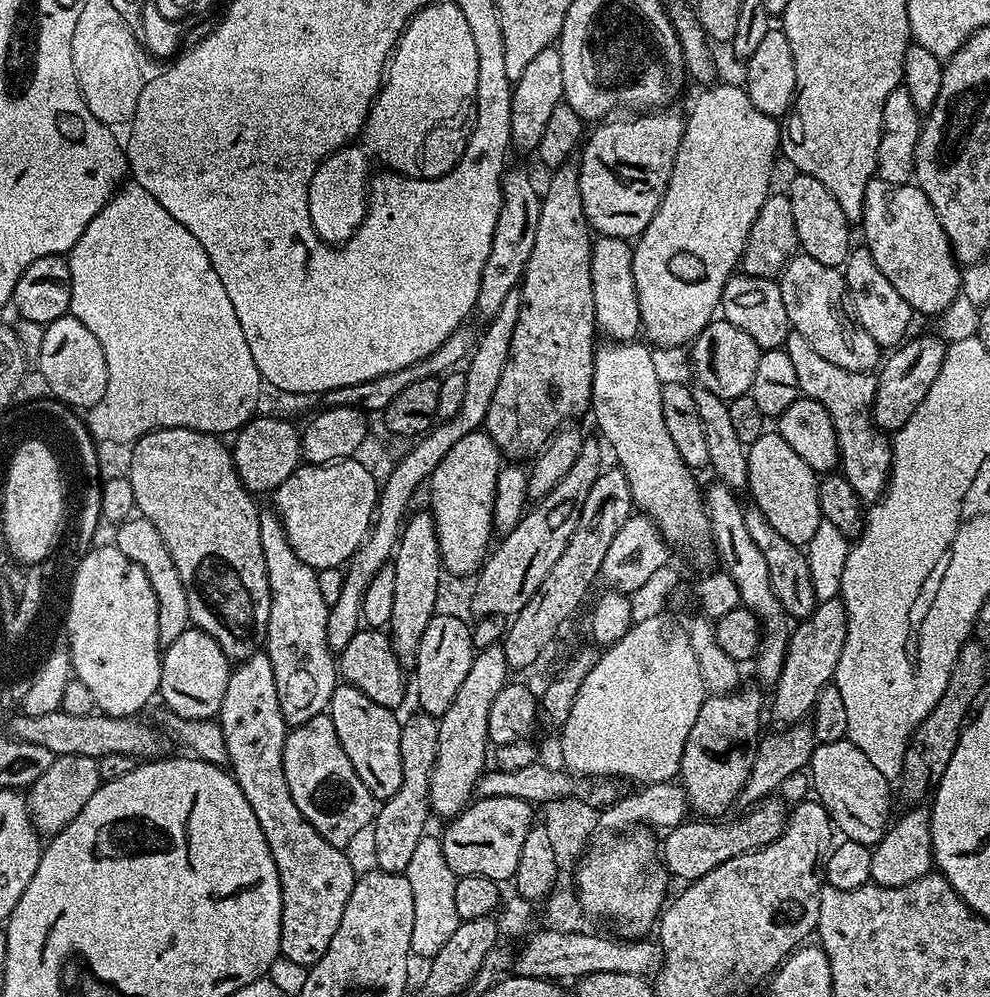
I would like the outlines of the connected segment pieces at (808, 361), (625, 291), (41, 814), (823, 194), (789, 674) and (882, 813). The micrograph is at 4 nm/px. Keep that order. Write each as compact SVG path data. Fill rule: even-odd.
M795 331L788 334L786 351L790 354L790 362L794 362L801 393L809 396L814 402L822 402L822 406L826 406L826 412L834 422L834 432L838 434L840 447L839 471L846 478L846 482L854 486L861 500L879 500L888 489L888 477L892 474L892 446L889 437L872 421L876 376L871 371L855 373L826 362L806 338Z
M597 235L590 254L590 286L594 290L594 318L596 327L609 341L632 342L641 335L638 294L632 269L633 245L622 238Z
M58 756L50 770L27 789L28 813L41 837L51 838L59 834L70 821L78 818L78 810L94 798L102 783L96 761L94 756Z
M796 174L793 177L786 189L786 195L790 202L790 210L794 210L799 251L825 266L840 268L848 259L848 253L854 244L846 214L842 214L842 208L835 201L834 194L830 194L830 190L826 190L826 186L818 182L818 178L810 178L803 174Z
M837 598L835 600L821 600L817 603L816 609L806 617L799 621L800 624L791 629L788 637L788 649L786 650L786 658L782 666L782 674L777 678L772 700L770 696L770 708L772 704L772 712L781 721L784 726L791 726L804 717L807 717L813 706L816 704L816 699L820 691L827 684L833 683L836 667L838 666L838 658L842 658L842 646L846 644L846 626L848 625L848 615L844 609L843 600Z
M845 738L838 742L817 743L812 752L810 788L843 839L874 846L888 833L888 825L894 816L893 785L851 740Z

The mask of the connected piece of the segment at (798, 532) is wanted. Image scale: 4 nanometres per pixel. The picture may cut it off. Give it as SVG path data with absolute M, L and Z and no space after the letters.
M775 430L765 431L762 438L758 438L758 442L747 445L748 449L748 486L747 491L752 492L751 503L762 510L762 514L766 514L766 522L770 526L774 526L774 530L778 530L778 534L782 534L782 538L786 538L786 542L791 544L799 544L806 546L810 542L810 538L814 538L814 530L818 530L822 519L820 507L818 506L818 494L820 493L820 485L818 483L817 473L810 470L810 466L806 466L806 462L802 462L802 458L798 458L798 453L791 448L786 438L782 438L780 433Z

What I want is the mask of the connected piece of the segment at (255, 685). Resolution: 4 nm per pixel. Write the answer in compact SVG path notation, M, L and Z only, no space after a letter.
M261 650L249 660L237 663L226 686L226 698L218 723L226 738L227 767L238 782L278 866L278 878L282 886L282 934L280 955L311 966L326 954L338 922L342 922L342 910L350 902L350 890L354 890L357 869L352 869L348 852L334 846L306 822L302 810L294 806L294 794L286 786L286 774L282 766L282 750L286 725L278 702L278 686L274 686L274 666L270 666L267 651Z

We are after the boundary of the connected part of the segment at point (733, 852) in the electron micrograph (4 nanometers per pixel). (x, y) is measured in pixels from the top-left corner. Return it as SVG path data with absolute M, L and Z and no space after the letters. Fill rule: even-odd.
M773 794L751 805L737 820L713 822L708 818L688 818L677 828L667 829L662 836L662 859L671 875L680 882L691 882L710 874L714 866L730 862L743 852L753 852L774 842L784 832L788 806L783 797ZM696 819L696 820L692 820ZM724 823L725 824L720 824Z

